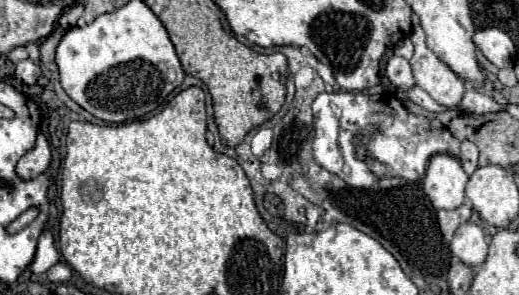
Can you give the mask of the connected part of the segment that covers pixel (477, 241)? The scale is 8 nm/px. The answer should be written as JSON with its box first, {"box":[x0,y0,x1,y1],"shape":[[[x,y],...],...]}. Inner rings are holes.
{"box":[449,222,487,266],"shape":[[[473,222],[459,226],[459,230],[455,232],[455,238],[451,240],[449,250],[467,266],[483,264],[487,258],[487,238],[483,228]]]}

